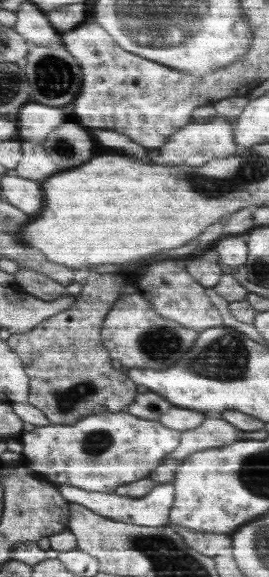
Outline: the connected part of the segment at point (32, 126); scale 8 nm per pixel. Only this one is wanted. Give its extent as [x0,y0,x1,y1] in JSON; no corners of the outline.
[16,102,66,143]

